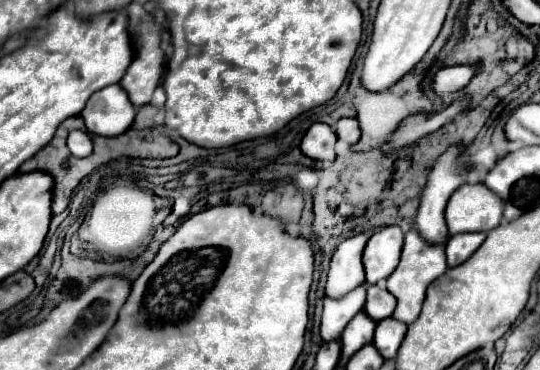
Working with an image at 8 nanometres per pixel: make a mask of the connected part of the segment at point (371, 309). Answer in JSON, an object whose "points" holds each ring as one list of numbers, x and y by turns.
{"points":[[368,286,368,294,366,294,366,304,362,308,368,318,372,318,374,322,380,322,384,318,390,318,390,314,394,312,394,296,380,286]]}

